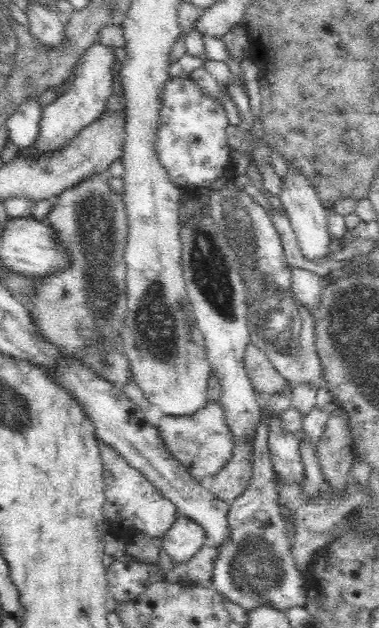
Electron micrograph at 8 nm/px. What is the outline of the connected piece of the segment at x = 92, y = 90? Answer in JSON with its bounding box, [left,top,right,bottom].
[16,42,114,161]

